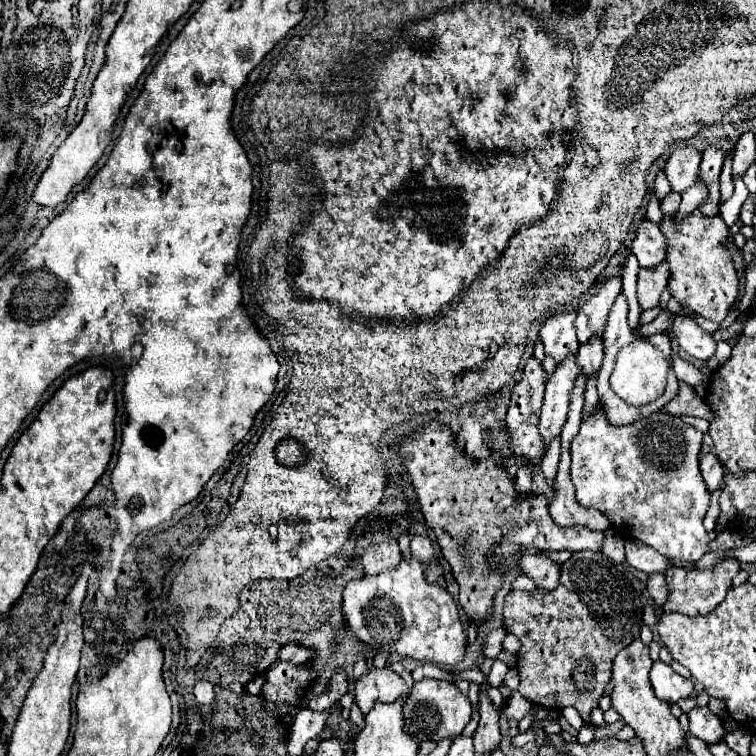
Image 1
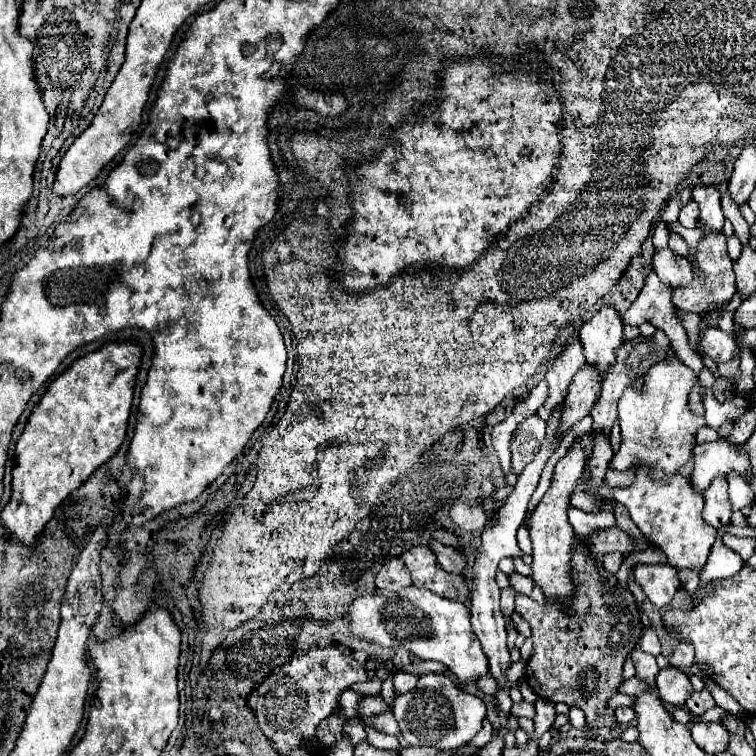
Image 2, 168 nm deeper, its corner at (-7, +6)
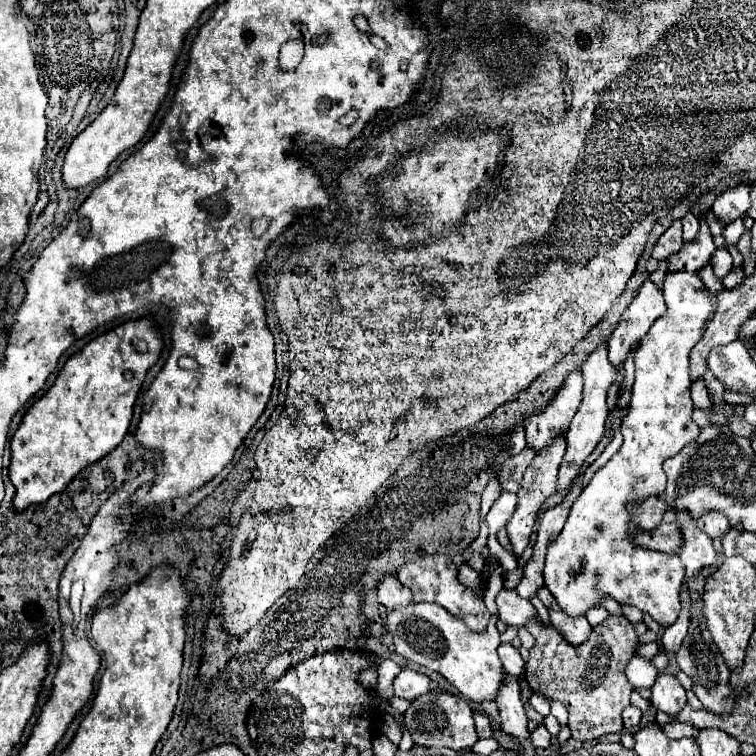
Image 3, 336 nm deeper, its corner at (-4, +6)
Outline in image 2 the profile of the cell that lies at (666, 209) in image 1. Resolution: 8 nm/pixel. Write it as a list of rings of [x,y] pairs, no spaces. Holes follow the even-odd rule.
[[[691,199],[689,203],[685,203],[685,205],[681,207],[679,223],[681,223],[683,227],[695,227],[697,217],[699,217],[699,207],[697,207],[697,203]]]

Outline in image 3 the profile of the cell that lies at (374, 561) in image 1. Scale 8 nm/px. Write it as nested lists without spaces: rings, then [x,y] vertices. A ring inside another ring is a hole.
[[[386,575],[378,585],[378,601],[388,609],[400,609],[412,603],[412,593],[394,575]]]

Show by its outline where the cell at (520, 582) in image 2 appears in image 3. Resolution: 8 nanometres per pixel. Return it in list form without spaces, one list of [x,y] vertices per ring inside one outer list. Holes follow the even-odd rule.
[[[502,589],[496,597],[496,605],[500,611],[500,621],[514,627],[526,627],[526,623],[536,615],[536,609],[528,599],[518,597],[514,589]]]

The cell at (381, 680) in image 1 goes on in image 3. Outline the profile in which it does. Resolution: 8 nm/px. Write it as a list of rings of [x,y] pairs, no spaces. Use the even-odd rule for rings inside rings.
[[[402,669],[394,679],[394,691],[398,697],[412,701],[430,691],[430,679],[418,671]]]

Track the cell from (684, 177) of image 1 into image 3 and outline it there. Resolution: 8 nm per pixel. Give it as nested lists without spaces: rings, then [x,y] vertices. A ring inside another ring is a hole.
[[[674,221],[670,225],[670,229],[658,239],[654,251],[652,251],[652,257],[656,261],[662,261],[666,257],[670,257],[672,253],[678,253],[682,249],[684,241],[682,241],[682,223],[680,221]]]

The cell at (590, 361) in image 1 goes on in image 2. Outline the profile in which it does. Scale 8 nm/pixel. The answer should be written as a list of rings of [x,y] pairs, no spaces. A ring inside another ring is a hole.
[[[585,363],[579,371],[577,377],[573,377],[569,385],[569,393],[565,399],[565,411],[561,417],[561,437],[585,415],[591,413],[593,405],[597,403],[597,397],[601,397],[601,385],[603,377],[601,373],[593,371],[589,363]]]

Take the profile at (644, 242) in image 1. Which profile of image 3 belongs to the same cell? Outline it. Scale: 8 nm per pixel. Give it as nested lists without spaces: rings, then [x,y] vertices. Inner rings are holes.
[[[668,273],[664,279],[664,301],[666,301],[666,313],[654,321],[650,331],[640,339],[640,347],[634,355],[636,363],[636,381],[632,385],[632,401],[628,407],[628,413],[622,423],[622,435],[624,443],[620,451],[604,465],[600,467],[588,487],[580,493],[580,497],[574,501],[570,515],[562,527],[562,531],[550,539],[548,551],[546,551],[546,565],[542,569],[544,585],[558,601],[560,609],[570,617],[582,617],[588,609],[598,607],[600,597],[610,595],[620,605],[632,605],[640,611],[648,613],[654,621],[658,621],[662,627],[670,627],[680,613],[680,589],[684,581],[684,569],[682,561],[678,561],[678,555],[666,555],[652,549],[642,549],[640,545],[634,545],[632,535],[640,531],[640,525],[626,515],[628,507],[636,507],[648,497],[662,495],[666,487],[666,475],[662,469],[662,463],[668,457],[674,457],[684,445],[694,441],[698,437],[700,427],[692,421],[692,399],[690,399],[690,349],[702,339],[702,333],[706,331],[706,325],[710,317],[714,317],[716,309],[716,295],[712,295],[706,285],[700,281],[696,273]]]

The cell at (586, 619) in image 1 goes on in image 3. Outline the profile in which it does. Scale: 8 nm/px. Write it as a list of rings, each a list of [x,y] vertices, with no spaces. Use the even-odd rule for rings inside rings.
[[[608,617],[600,627],[592,629],[592,635],[582,645],[570,645],[564,637],[532,619],[526,629],[534,635],[536,647],[530,651],[526,663],[526,681],[532,691],[546,699],[556,699],[566,705],[574,741],[592,741],[608,733],[622,731],[622,711],[630,705],[632,685],[624,675],[626,663],[634,657],[638,635],[634,625],[622,617]]]

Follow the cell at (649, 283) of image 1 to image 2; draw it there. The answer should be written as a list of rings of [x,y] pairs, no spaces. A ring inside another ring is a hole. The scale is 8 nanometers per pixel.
[[[649,273],[649,275],[647,275],[645,285],[643,285],[639,297],[633,301],[631,309],[629,309],[629,311],[625,313],[625,317],[623,317],[623,323],[625,323],[625,325],[633,325],[633,327],[637,327],[637,325],[641,325],[641,323],[645,323],[645,321],[653,323],[657,329],[663,329],[663,331],[667,333],[667,337],[669,337],[671,343],[673,343],[673,349],[675,349],[677,357],[679,357],[687,367],[691,367],[695,373],[699,373],[699,371],[705,367],[703,361],[691,351],[691,347],[689,347],[689,343],[687,343],[687,333],[685,333],[681,321],[679,321],[677,315],[675,315],[675,305],[671,303],[671,289],[665,287],[655,273]]]

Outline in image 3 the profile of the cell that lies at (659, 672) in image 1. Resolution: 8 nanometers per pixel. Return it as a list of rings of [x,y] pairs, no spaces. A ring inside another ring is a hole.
[[[668,673],[658,675],[658,679],[656,679],[656,683],[652,685],[650,691],[652,691],[650,703],[658,711],[666,713],[672,719],[676,719],[678,713],[686,705],[686,691],[684,691],[684,687],[678,683],[678,679],[674,675],[668,675]]]

